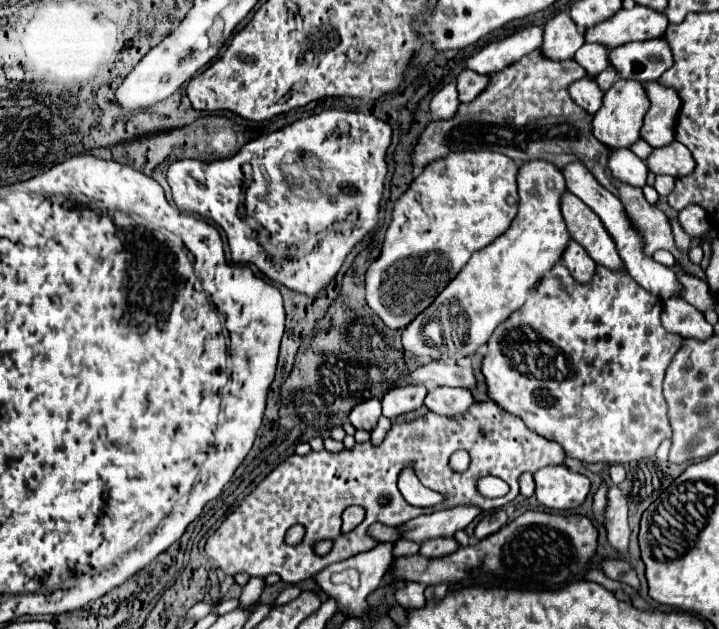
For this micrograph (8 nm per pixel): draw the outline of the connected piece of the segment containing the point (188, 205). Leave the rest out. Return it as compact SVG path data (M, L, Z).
M328 110L260 136L244 144L242 150L228 160L178 160L168 168L168 184L178 208L198 212L202 218L222 226L236 264L254 264L270 280L316 298L316 294L336 278L348 252L378 224L390 138L392 128L376 116Z

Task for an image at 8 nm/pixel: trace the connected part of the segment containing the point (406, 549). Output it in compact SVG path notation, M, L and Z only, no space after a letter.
M398 540L394 544L394 556L408 556L408 554L416 554L418 552L418 544L408 544L408 540Z

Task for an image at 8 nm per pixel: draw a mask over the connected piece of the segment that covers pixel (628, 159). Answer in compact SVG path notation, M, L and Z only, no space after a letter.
M628 148L610 150L608 167L612 170L614 178L620 178L620 182L632 184L632 186L644 186L648 176L648 166L644 160L640 160L634 152Z

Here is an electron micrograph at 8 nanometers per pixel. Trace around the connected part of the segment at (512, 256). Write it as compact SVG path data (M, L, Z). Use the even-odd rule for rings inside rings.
M532 160L532 162L522 164L522 168L518 170L518 196L520 196L520 200L518 200L518 214L516 214L516 218L512 220L510 228L508 228L500 238L496 238L492 244L488 244L486 248L474 252L472 258L468 260L468 264L466 264L466 266L460 270L460 274L436 296L436 300L430 304L430 308L424 310L420 316L416 316L416 320L412 320L412 324L410 324L408 328L402 330L402 344L404 344L404 348L406 348L408 352L412 352L412 354L416 354L416 356L428 356L428 358L434 358L434 360L438 360L438 356L436 356L438 352L446 352L448 356L452 356L452 354L454 354L454 356L470 356L470 354L474 354L480 346L484 346L484 344L488 342L488 336L492 336L496 324L504 322L516 308L520 308L520 306L524 304L524 300L530 296L534 284L544 276L546 270L550 270L550 268L560 260L560 256L562 256L562 262L568 266L570 274L572 274L578 282L588 282L588 280L592 280L592 272L594 272L594 268L596 268L596 262L588 256L588 252L586 252L578 242L570 240L570 236L568 236L568 232L566 232L566 224L564 224L564 218L562 218L562 212L560 212L560 196L562 196L562 192L564 192L564 176L562 176L562 172L560 172L556 166L552 166L550 162L544 162L544 160ZM428 342L430 342L432 346L436 346L436 348L442 348L442 350L438 350L438 352L428 352Z

